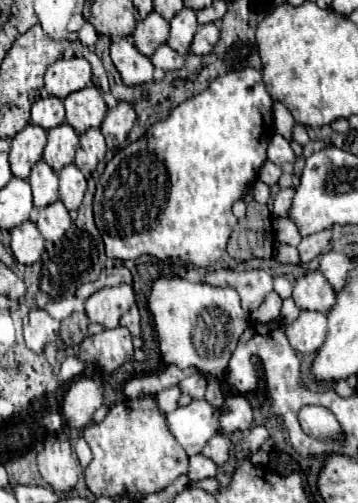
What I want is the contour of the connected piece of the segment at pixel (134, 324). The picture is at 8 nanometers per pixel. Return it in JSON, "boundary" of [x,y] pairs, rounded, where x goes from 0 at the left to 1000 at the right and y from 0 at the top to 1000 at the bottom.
{"boundary":[[[372,606],[344,630],[338,630],[338,646],[349,646],[366,658],[369,670],[391,668],[394,664],[394,632],[383,618],[383,606]]]}

